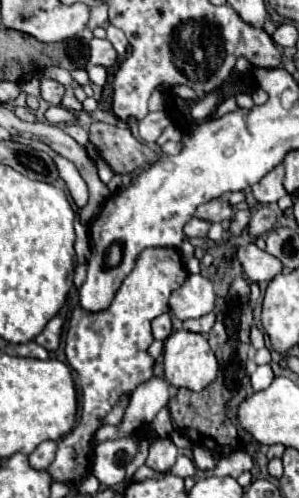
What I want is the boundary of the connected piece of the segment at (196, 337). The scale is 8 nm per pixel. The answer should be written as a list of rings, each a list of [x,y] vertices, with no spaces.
[[[179,330],[165,340],[165,380],[177,388],[203,390],[217,376],[217,360],[203,334]]]

